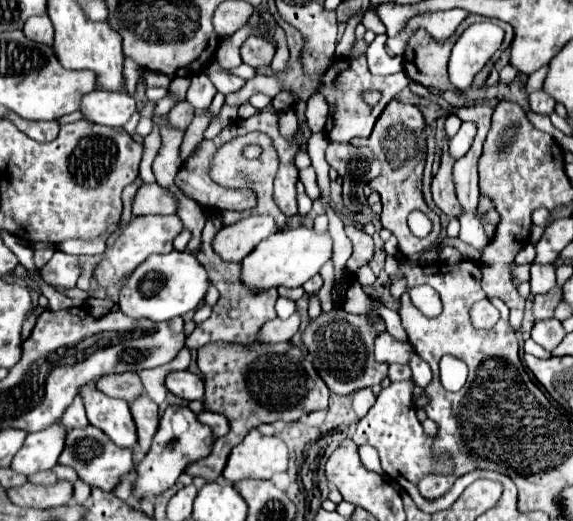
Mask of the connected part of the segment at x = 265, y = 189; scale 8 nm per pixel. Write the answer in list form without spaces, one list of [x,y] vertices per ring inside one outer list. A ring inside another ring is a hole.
[[[247,133],[247,135],[241,135],[241,137],[237,137],[237,139],[231,139],[229,143],[225,143],[225,145],[221,145],[217,151],[215,151],[215,155],[211,157],[211,165],[209,165],[209,175],[211,175],[211,179],[215,181],[215,183],[219,183],[219,185],[223,185],[223,187],[243,187],[243,189],[251,189],[251,191],[255,191],[257,193],[257,207],[255,207],[255,213],[271,213],[271,215],[275,215],[275,219],[277,219],[277,225],[283,229],[285,227],[285,215],[277,209],[277,205],[273,203],[273,177],[275,177],[275,173],[277,173],[277,167],[279,167],[279,155],[277,155],[277,151],[275,151],[275,147],[273,147],[273,141],[271,141],[271,137],[267,137],[267,135],[263,135],[263,133]],[[251,143],[257,143],[257,145],[261,145],[261,149],[263,149],[263,153],[261,153],[261,157],[257,159],[257,161],[247,161],[243,155],[241,155],[241,151],[243,151],[243,147],[245,145],[251,145]]]

